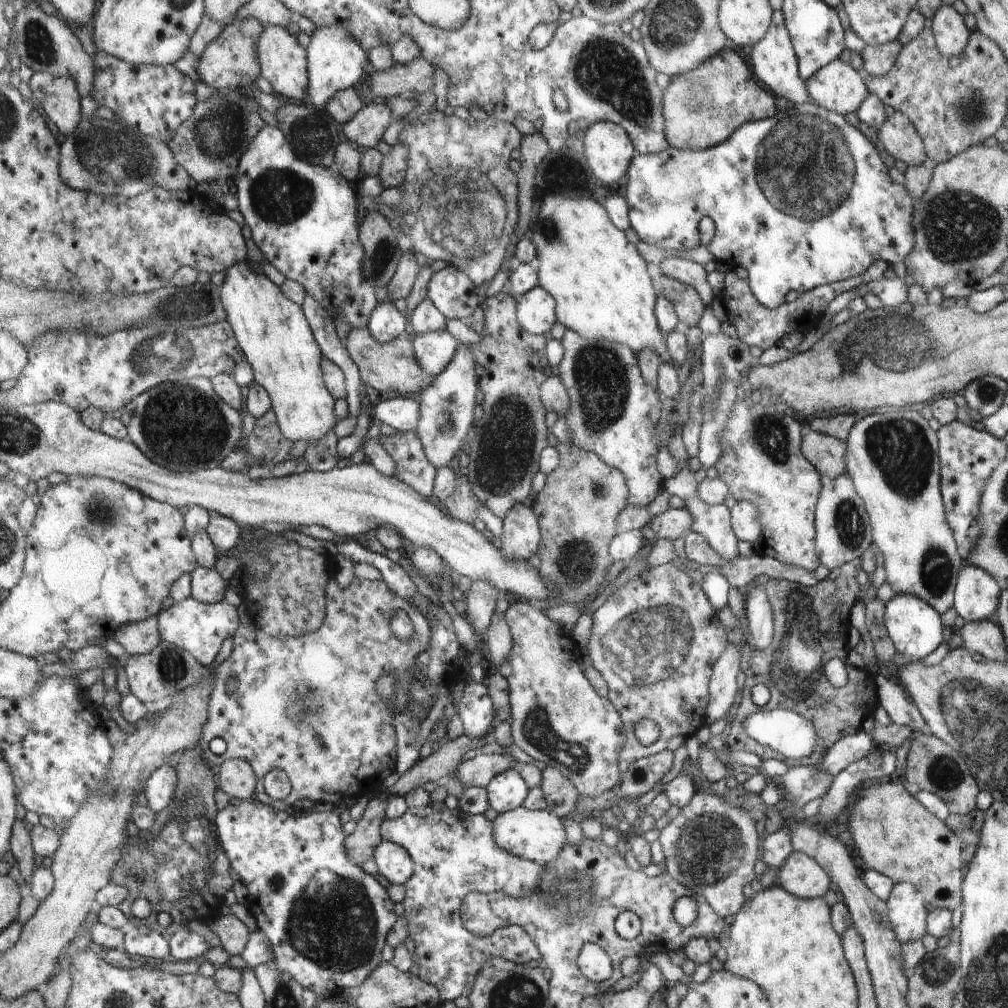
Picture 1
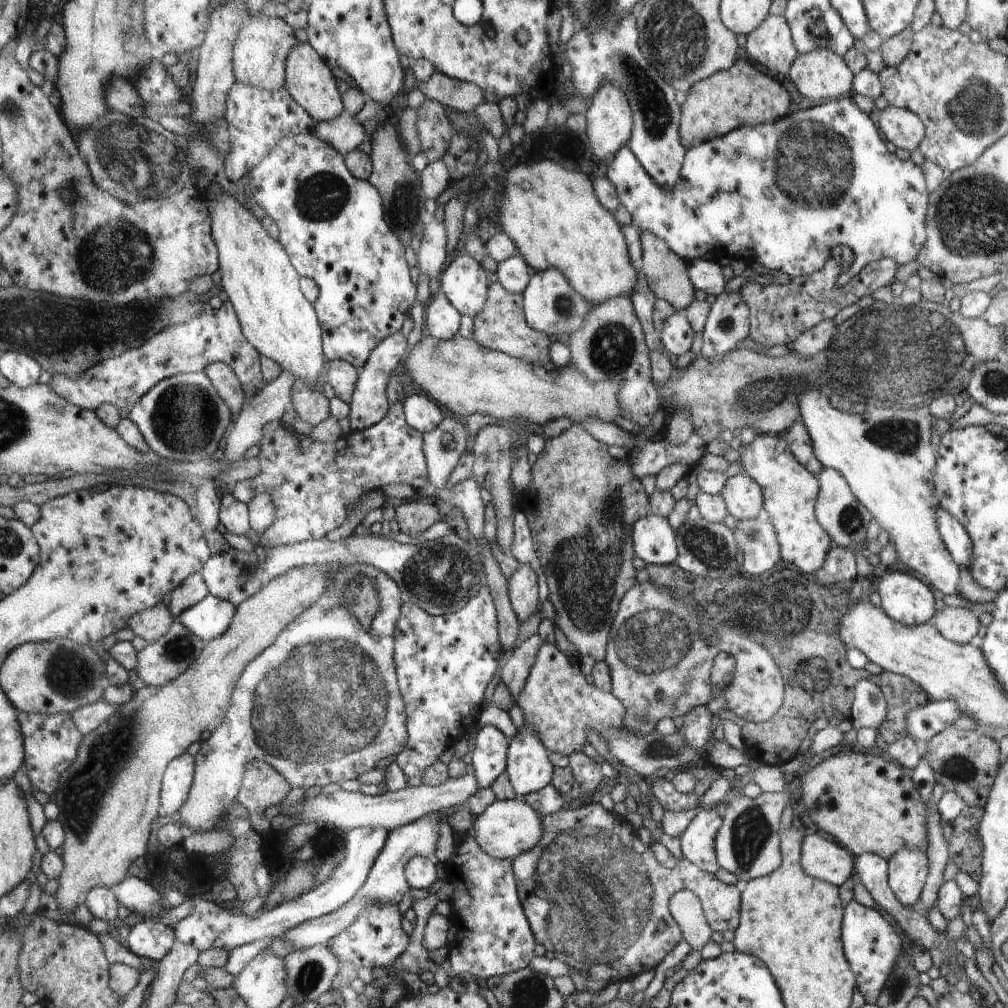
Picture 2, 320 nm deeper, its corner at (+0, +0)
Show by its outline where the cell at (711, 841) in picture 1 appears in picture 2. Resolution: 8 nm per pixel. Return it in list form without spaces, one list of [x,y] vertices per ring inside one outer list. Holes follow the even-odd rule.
[[[700,808],[699,813],[679,836],[683,858],[713,875],[720,868],[716,855],[716,838],[723,820],[713,810]]]

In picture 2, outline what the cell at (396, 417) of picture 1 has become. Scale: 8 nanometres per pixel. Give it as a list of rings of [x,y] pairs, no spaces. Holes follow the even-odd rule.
[[[424,392],[405,398],[405,421],[422,434],[434,430],[445,418],[446,411]]]

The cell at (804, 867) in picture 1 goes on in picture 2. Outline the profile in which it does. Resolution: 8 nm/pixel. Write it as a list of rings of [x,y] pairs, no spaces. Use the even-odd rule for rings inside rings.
[[[814,833],[806,835],[802,845],[802,866],[811,877],[842,886],[852,876],[855,864],[848,849]]]

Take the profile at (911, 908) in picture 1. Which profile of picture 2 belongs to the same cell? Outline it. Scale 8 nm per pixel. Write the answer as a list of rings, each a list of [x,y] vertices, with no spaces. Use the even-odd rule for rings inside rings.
[[[902,848],[887,860],[889,885],[901,905],[916,904],[925,888],[929,857],[922,849]]]

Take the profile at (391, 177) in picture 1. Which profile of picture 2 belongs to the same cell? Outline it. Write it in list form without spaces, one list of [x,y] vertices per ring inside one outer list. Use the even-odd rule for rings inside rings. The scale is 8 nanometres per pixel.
[[[426,99],[416,110],[417,131],[421,142],[421,152],[426,153],[428,163],[442,159],[448,152],[455,128],[444,106],[438,101]]]

